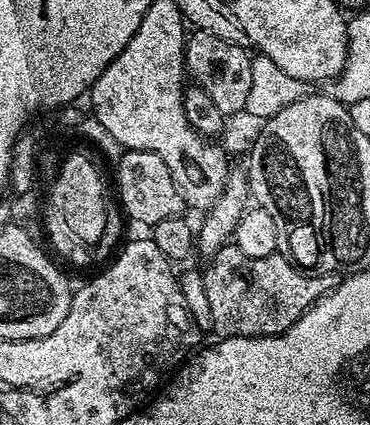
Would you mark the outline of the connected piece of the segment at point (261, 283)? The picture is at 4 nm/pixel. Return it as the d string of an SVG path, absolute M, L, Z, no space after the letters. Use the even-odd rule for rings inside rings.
M235 246L219 249L206 264L209 265L203 268L203 275L207 302L211 302L213 332L221 338L269 336L269 328L273 328L273 308L277 308L277 324L286 332L310 304L316 304L339 283L333 274L306 274L288 255L247 258L247 254ZM273 288L281 288L281 292L273 292ZM285 288L305 288L305 292L285 292Z

